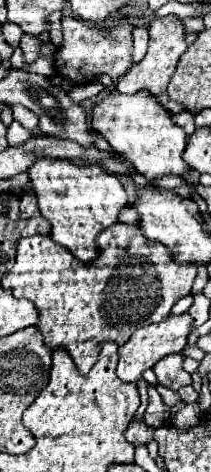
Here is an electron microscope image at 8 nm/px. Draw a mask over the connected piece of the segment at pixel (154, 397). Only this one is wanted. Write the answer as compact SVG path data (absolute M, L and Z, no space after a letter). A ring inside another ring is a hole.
M149 385L149 404L144 415L144 421L147 425L155 428L167 425L170 418L170 408L167 407L155 386Z

